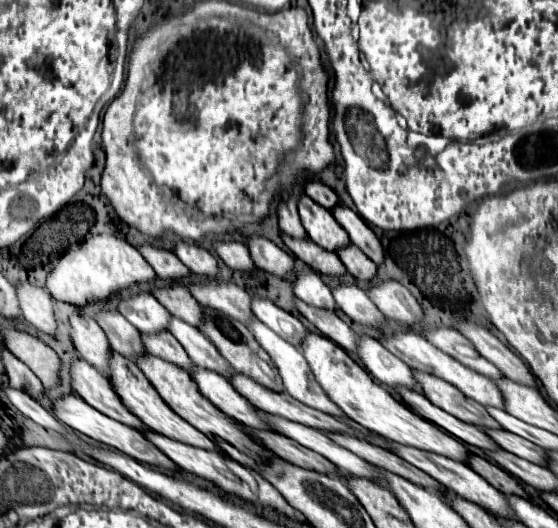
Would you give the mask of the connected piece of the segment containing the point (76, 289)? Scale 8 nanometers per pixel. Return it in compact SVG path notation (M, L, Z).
M98 234L86 240L82 246L72 246L64 256L60 256L56 268L48 276L46 288L54 300L84 308L94 302L106 302L110 296L118 294L120 290L128 290L134 284L154 280L156 272L134 246L110 234Z

